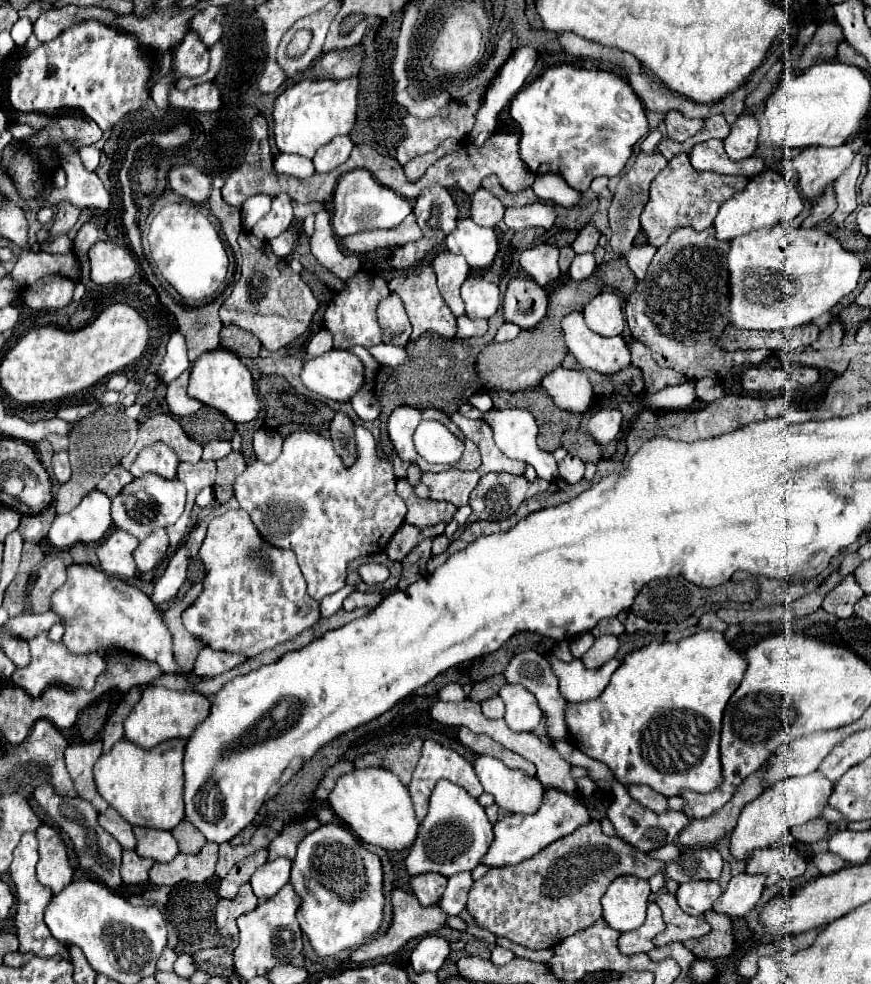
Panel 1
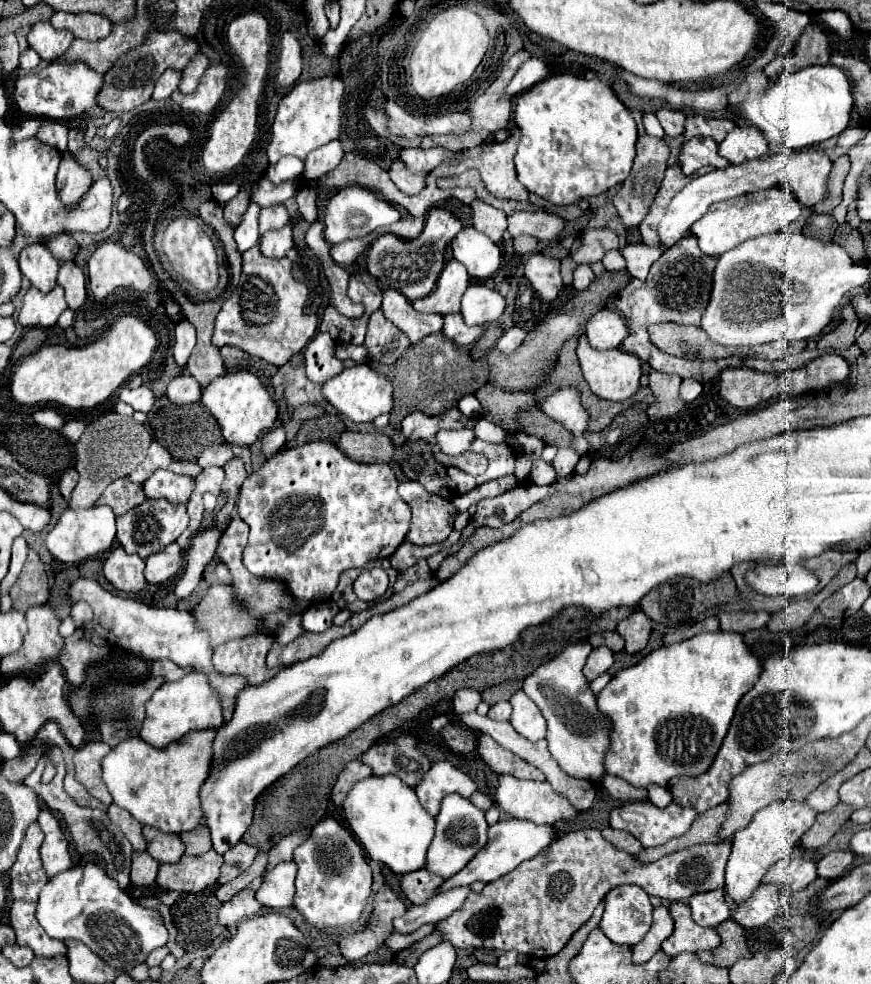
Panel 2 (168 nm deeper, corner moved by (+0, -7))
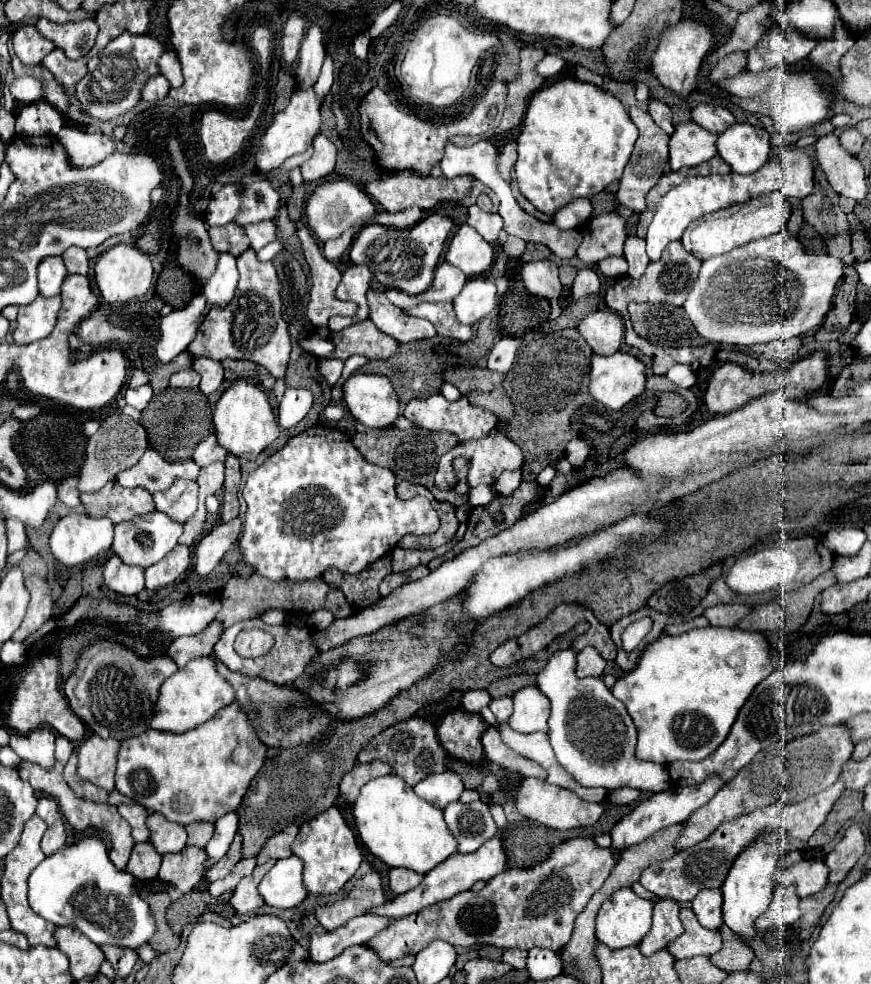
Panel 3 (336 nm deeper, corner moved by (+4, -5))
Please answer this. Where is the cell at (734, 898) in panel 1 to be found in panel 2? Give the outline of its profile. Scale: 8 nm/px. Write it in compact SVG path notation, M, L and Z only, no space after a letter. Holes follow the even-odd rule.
M761 884L743 904L733 910L733 920L743 928L759 928L779 914L781 890L775 884Z

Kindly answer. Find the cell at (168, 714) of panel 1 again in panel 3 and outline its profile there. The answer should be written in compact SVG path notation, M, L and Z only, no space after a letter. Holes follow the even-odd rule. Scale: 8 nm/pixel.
M201 656L191 660L183 670L175 672L161 686L159 702L155 706L155 716L151 720L151 728L163 732L187 732L209 718L213 718L223 706L235 700L233 686L217 672L217 660L213 656Z

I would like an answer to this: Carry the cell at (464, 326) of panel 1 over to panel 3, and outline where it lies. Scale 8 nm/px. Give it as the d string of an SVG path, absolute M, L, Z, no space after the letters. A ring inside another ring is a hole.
M423 302L419 306L403 308L403 312L409 314L409 316L415 316L415 318L429 320L437 328L439 336L445 336L445 338L451 338L451 340L459 340L459 342L467 342L473 336L471 326L465 326L465 324L461 324L455 318L453 304Z

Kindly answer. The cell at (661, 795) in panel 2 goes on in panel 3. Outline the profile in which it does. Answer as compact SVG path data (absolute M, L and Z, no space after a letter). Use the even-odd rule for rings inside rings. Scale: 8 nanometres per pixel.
M571 648L559 650L549 658L547 666L537 676L539 690L543 690L543 694L551 700L549 738L551 738L553 750L557 754L557 760L583 786L601 786L605 790L629 786L629 788L637 788L643 792L669 790L671 778L667 774L667 766L659 766L657 762L643 762L641 758L635 758L637 730L635 730L635 722L631 720L625 704L619 702L611 690L607 690L603 678L585 678L585 680L575 678L575 658L577 658L577 654Z

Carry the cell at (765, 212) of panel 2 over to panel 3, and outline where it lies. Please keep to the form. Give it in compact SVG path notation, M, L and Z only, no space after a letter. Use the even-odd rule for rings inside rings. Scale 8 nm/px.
M771 192L759 198L753 198L745 204L735 204L711 214L705 214L703 218L695 220L693 224L687 226L681 242L685 246L685 250L699 258L699 260L707 260L725 252L731 252L737 246L743 246L751 240L759 240L759 238L767 238L773 234L779 234L781 230L787 229L787 220L791 216L791 206L789 202L783 198L783 194L779 192Z

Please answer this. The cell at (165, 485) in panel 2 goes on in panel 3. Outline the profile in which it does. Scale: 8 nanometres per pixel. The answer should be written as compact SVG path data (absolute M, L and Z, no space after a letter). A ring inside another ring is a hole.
M175 480L169 490L153 494L153 500L159 512L179 524L185 524L197 510L197 482Z

